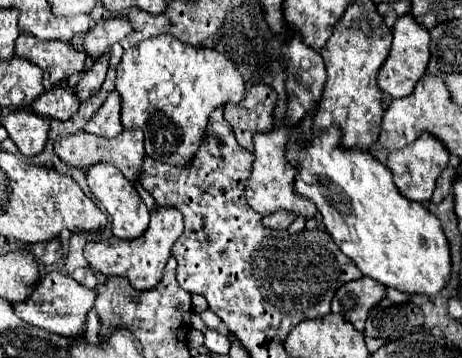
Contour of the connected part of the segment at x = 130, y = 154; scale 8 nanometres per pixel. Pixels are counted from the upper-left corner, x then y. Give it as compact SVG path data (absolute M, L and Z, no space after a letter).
M138 128L136 130L124 130L118 138L112 138L112 140L100 138L100 136L94 136L94 134L88 134L88 132L78 132L78 134L70 134L70 136L58 136L56 142L54 142L54 152L58 154L58 158L66 166L72 166L72 168L78 168L78 170L84 170L84 172L90 166L100 164L100 162L112 164L132 182L138 182L138 172L140 172L142 162L146 158L144 134Z

